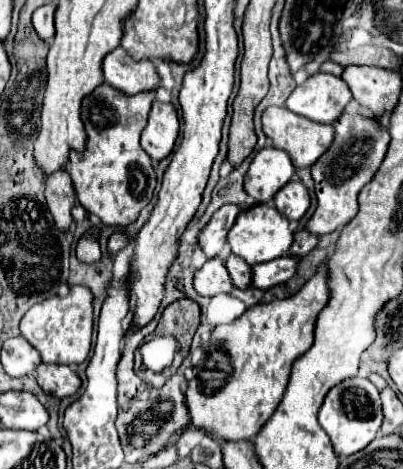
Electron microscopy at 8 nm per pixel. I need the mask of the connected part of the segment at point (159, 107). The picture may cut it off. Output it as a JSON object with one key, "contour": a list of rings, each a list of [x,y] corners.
{"contour":[[[153,102],[147,126],[141,132],[141,146],[143,150],[155,158],[163,160],[173,152],[173,146],[179,136],[179,118],[175,106],[169,102]]]}

